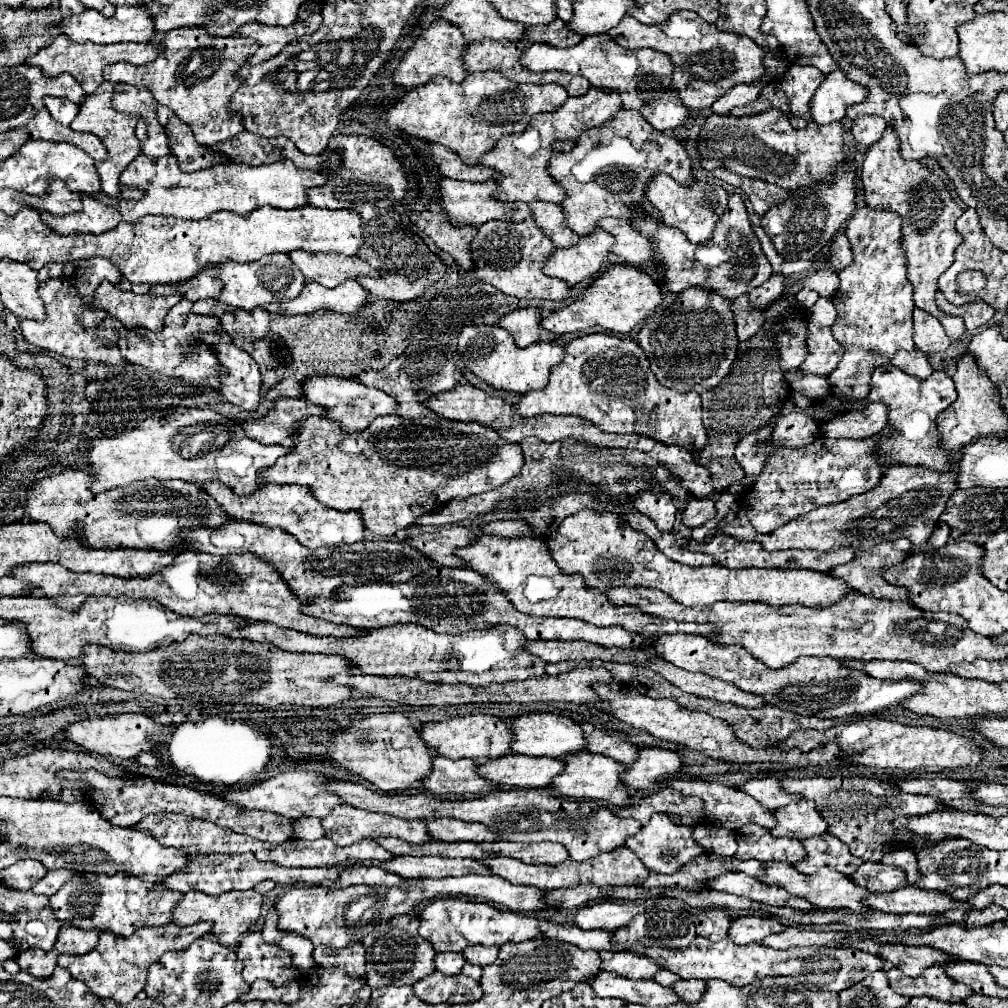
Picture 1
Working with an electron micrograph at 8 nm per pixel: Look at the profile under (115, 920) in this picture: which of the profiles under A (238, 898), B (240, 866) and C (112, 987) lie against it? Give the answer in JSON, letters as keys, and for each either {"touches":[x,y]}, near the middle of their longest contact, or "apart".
{"A":{"touches":[174,907]},"B":{"touches":[171,889]},"C":{"touches":[134,931]}}

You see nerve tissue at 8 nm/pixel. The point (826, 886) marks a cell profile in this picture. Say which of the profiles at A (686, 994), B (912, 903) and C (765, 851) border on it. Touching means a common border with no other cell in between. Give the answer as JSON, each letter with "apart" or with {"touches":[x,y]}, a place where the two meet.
{"A":"apart","B":{"touches":[863,902]},"C":{"touches":[777,860]}}

